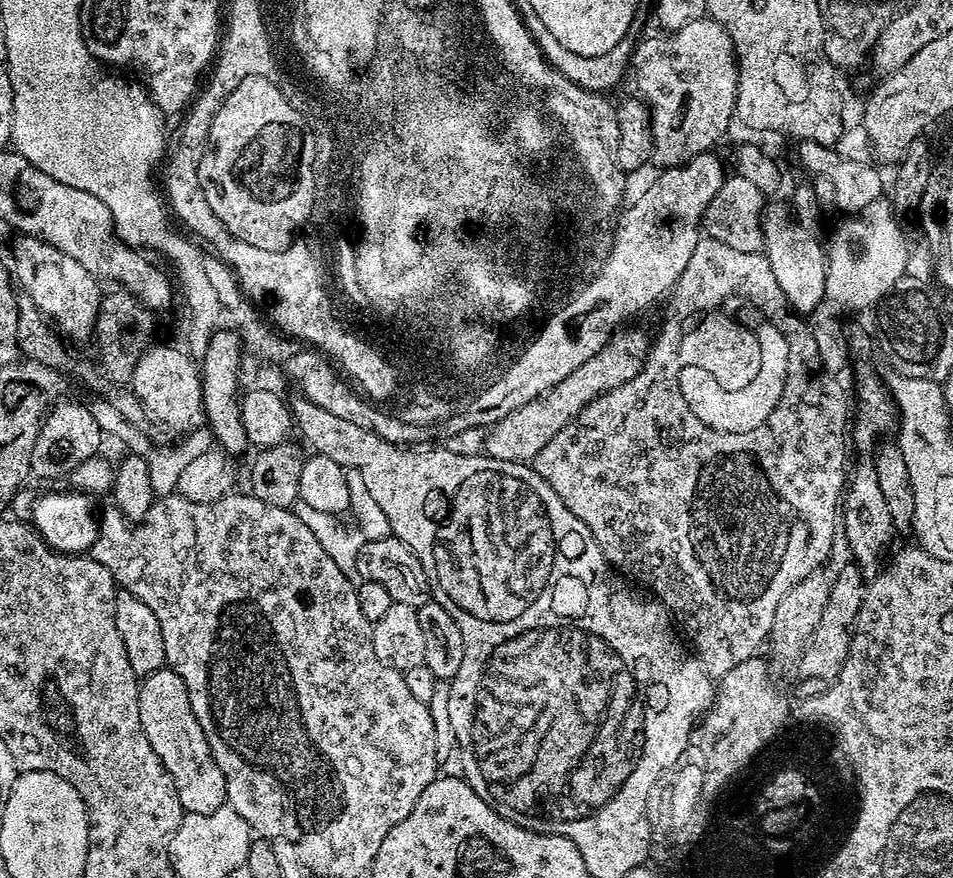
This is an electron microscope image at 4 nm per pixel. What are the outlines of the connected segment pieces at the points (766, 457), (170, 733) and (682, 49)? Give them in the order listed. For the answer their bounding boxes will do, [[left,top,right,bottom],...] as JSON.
[[534,238,850,678],[138,666,228,814],[630,18,736,169]]

